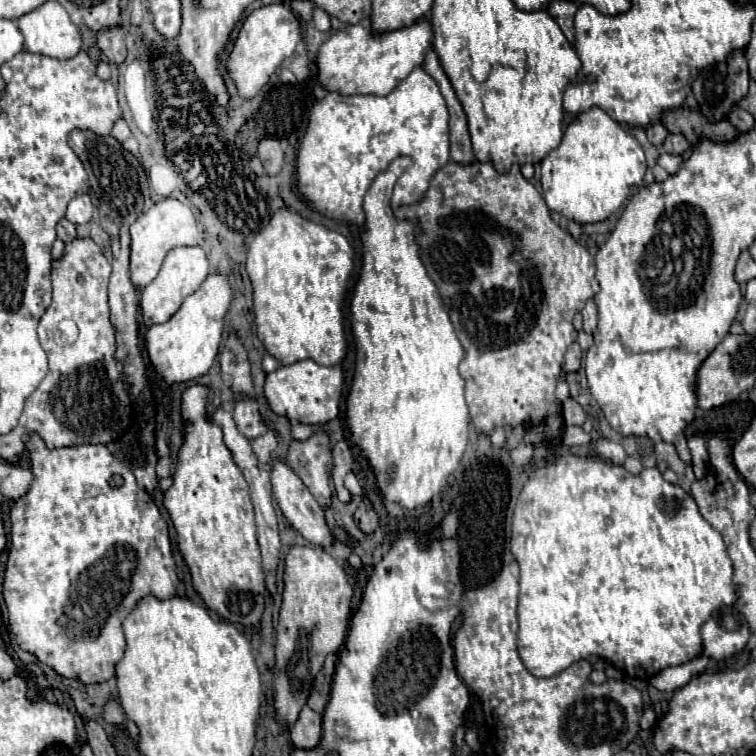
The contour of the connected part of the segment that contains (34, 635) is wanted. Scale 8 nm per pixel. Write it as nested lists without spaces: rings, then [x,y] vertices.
[[[33,435],[31,441],[27,443],[29,457],[31,457],[31,469],[33,469],[33,483],[31,489],[15,501],[11,507],[11,549],[9,549],[9,559],[7,559],[7,569],[5,569],[5,579],[3,579],[3,597],[9,609],[9,627],[23,651],[33,653],[41,663],[53,667],[59,675],[69,677],[69,679],[79,679],[85,685],[91,683],[101,683],[107,681],[115,675],[115,667],[121,661],[125,653],[125,635],[123,635],[123,621],[125,617],[135,609],[135,605],[145,597],[145,595],[155,595],[161,601],[167,597],[175,595],[175,583],[177,583],[177,569],[175,569],[175,559],[171,553],[171,541],[169,541],[169,531],[167,523],[163,521],[157,505],[149,497],[145,489],[139,489],[135,483],[135,477],[127,465],[123,465],[105,445],[79,445],[79,447],[63,447],[63,449],[47,449],[45,443]]]

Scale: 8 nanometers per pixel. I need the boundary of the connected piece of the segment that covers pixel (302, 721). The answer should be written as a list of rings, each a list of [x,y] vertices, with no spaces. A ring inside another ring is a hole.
[[[303,707],[293,729],[291,729],[291,741],[299,749],[313,749],[317,747],[321,739],[321,715],[315,713],[309,707]]]

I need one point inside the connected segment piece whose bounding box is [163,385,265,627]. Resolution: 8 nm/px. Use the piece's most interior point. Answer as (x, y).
(209, 503)

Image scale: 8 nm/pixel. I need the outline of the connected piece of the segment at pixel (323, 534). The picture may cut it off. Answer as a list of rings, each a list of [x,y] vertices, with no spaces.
[[[275,461],[273,463],[273,471],[271,471],[271,485],[273,485],[273,497],[277,499],[283,515],[287,517],[287,521],[313,545],[321,545],[321,547],[331,547],[333,545],[333,535],[325,523],[325,511],[319,507],[319,503],[315,501],[315,497],[311,497],[309,489],[303,485],[303,481],[293,473],[293,469],[287,463]]]

